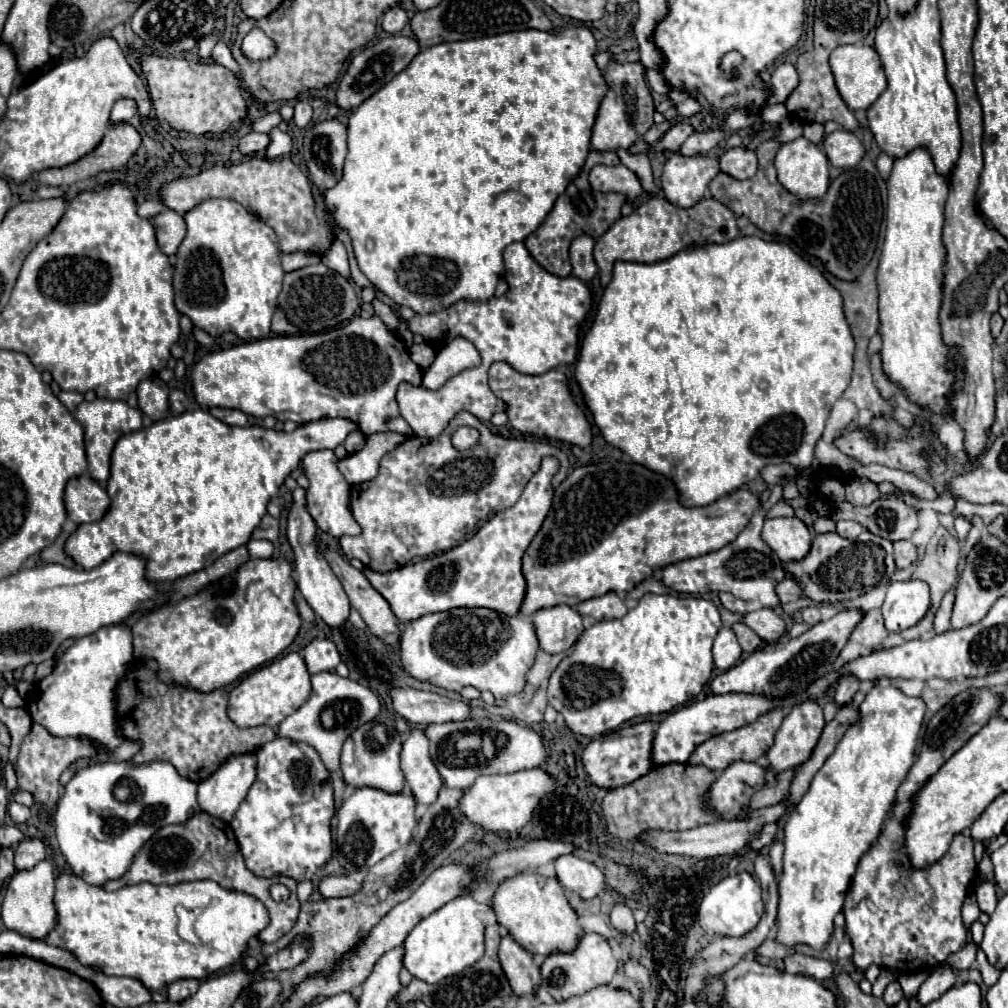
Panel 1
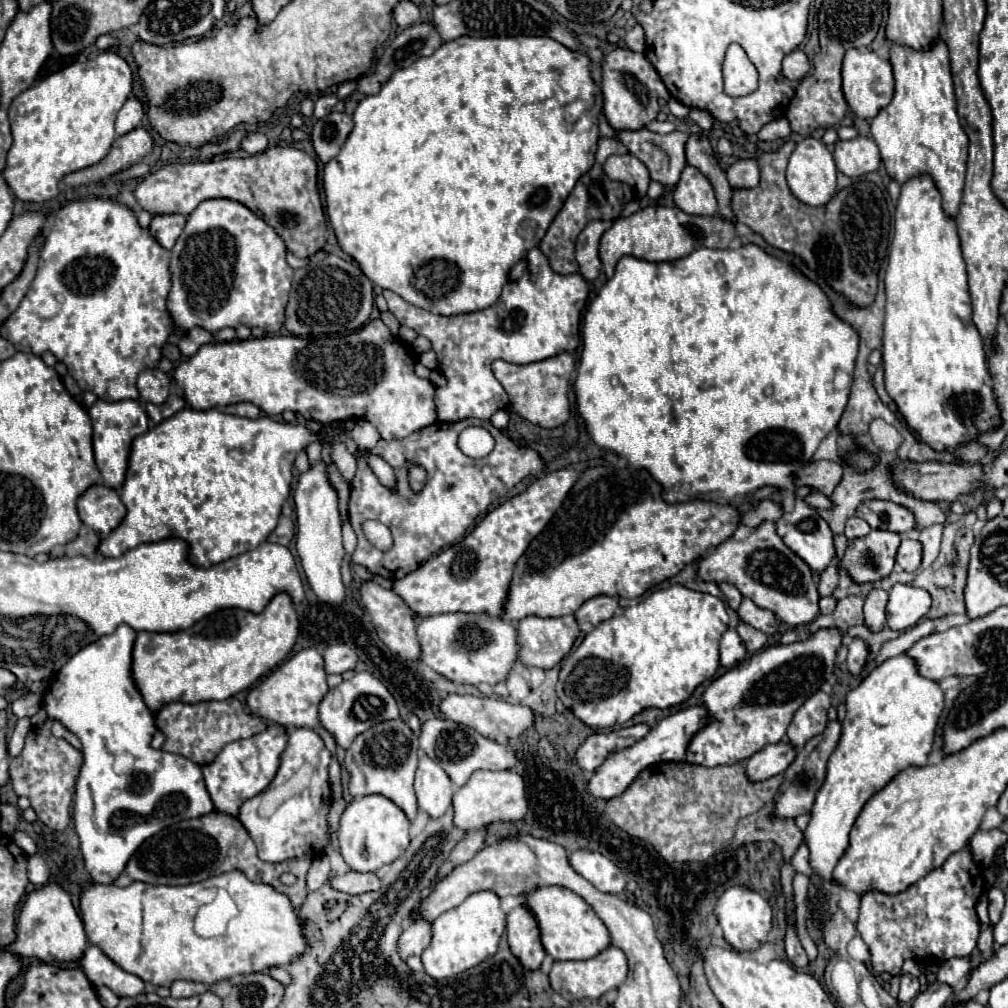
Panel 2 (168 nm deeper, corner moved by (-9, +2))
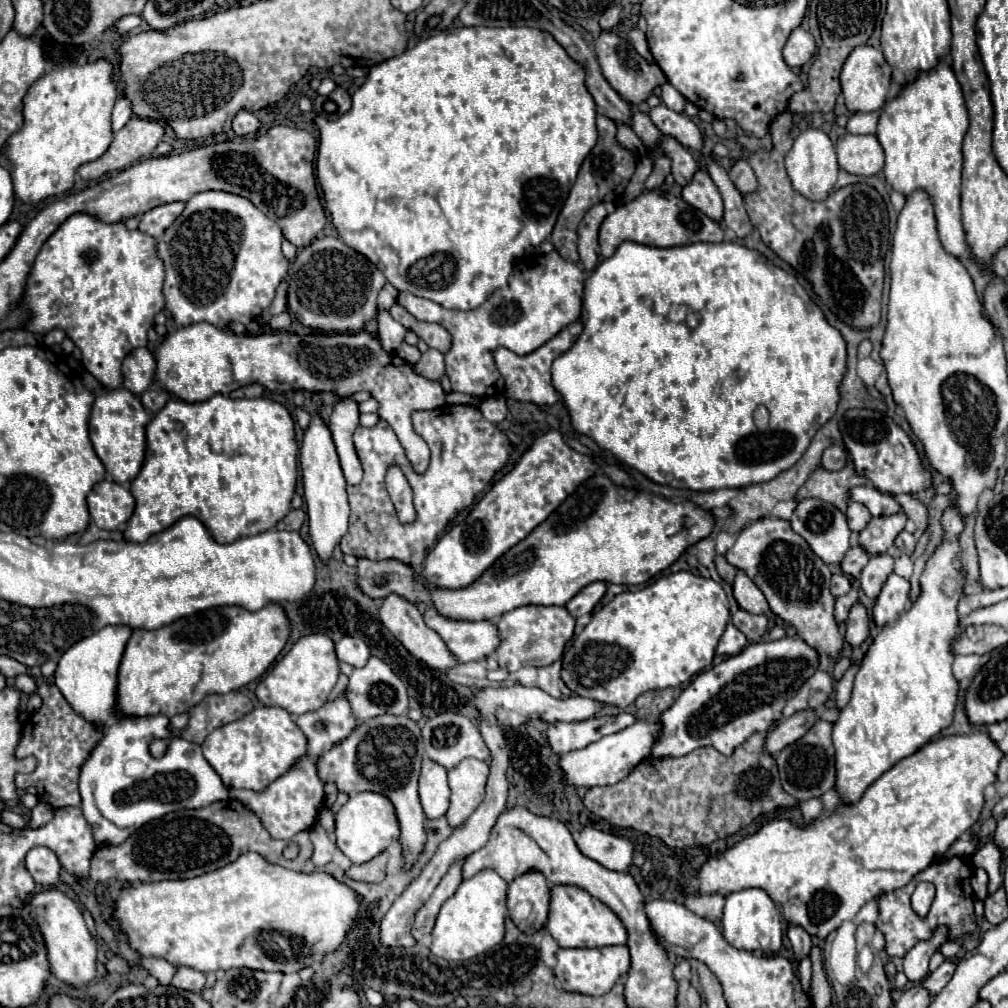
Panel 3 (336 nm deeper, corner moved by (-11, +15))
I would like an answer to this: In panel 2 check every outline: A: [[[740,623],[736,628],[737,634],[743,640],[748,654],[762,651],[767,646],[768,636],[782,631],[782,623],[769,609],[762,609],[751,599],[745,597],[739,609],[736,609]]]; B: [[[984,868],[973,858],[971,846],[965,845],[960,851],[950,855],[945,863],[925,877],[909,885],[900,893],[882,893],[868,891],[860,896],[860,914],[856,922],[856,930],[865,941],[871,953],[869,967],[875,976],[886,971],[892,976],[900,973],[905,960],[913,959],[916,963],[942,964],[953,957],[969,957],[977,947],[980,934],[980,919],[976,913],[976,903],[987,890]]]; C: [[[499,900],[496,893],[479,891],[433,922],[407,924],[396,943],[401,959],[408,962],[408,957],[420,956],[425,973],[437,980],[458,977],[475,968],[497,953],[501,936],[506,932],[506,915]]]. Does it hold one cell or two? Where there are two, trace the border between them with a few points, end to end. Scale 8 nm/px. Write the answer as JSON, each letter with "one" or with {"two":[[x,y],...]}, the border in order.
{"A":{"two":[[741,621],[759,628],[768,635]]},"B":"one","C":{"two":[[430,922],[430,939],[420,956]]}}

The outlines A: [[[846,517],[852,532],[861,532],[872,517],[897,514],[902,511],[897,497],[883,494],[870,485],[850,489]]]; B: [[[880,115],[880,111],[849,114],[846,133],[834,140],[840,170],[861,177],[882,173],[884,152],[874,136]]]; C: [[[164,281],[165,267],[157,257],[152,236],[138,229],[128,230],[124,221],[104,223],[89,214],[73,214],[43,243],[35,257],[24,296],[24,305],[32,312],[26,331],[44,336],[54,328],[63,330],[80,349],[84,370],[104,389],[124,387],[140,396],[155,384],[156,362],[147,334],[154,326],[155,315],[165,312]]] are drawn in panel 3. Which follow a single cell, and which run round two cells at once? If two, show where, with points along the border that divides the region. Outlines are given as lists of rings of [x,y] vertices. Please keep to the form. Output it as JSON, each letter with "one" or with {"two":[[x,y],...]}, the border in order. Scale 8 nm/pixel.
{"A":{"two":[[850,502],[857,501],[861,503],[872,516]]},"B":{"two":[[846,133],[860,134],[873,134]]},"C":{"two":[[149,346],[135,347],[122,360],[120,364],[122,386]]}}

